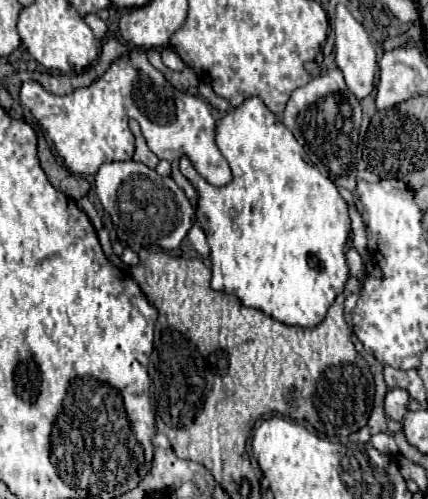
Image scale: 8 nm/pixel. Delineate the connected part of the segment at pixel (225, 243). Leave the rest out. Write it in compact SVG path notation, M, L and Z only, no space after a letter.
M259 97L245 99L243 105L219 119L215 143L233 173L231 183L223 187L209 185L197 171L191 171L193 165L189 159L181 159L181 173L197 191L197 197L191 201L195 205L195 221L205 231L211 249L211 287L215 291L235 293L245 307L259 309L285 325L319 325L349 279L345 261L345 243L349 237L347 203L335 183L305 161L303 147Z

